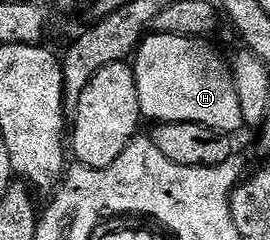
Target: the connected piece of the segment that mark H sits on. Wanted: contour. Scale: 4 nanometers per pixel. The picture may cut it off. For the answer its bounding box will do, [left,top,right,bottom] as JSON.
[131,32,243,134]

